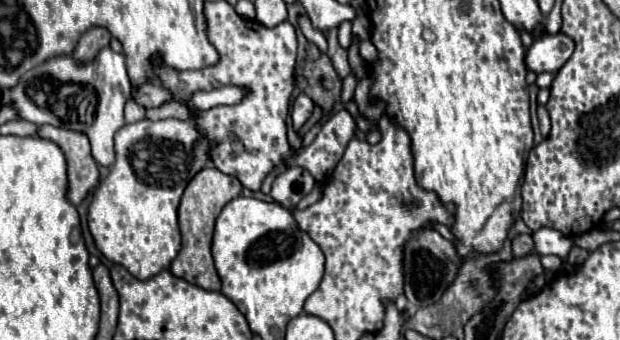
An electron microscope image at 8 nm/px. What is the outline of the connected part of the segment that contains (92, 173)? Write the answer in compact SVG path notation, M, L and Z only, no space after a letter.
M42 125L40 137L52 139L64 151L68 161L68 199L74 205L80 205L86 199L88 191L96 187L100 177L98 163L90 155L88 137L80 131L70 131L54 125Z

